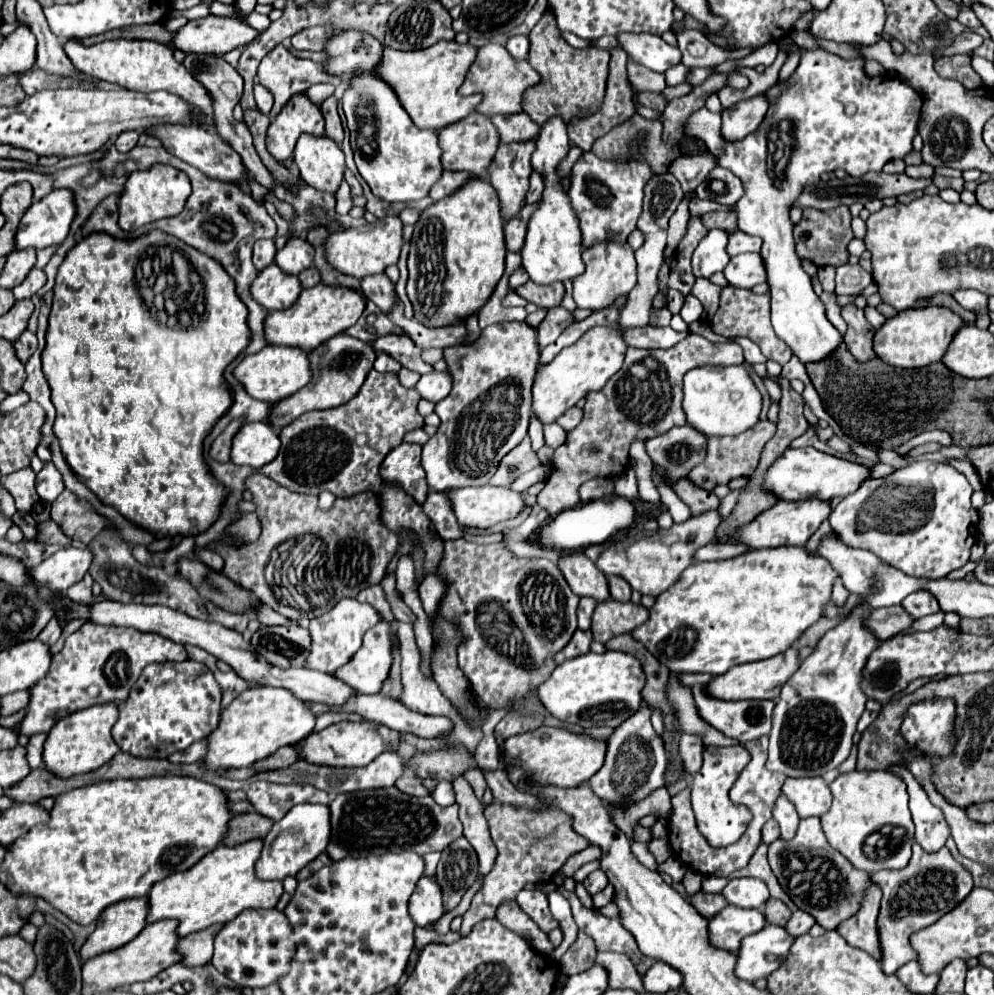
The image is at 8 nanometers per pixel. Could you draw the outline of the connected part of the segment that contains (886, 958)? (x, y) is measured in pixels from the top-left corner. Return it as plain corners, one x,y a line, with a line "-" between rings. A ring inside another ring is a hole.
918,843
912,845
912,859
904,869
878,871
872,875
872,881
878,883
884,893
878,915
878,937
882,947
880,963
886,975
894,975
896,969
900,969
904,963
916,959
908,937
952,911
974,887
972,875
952,857
946,847
936,853
926,853
-
930,883
936,883
936,887

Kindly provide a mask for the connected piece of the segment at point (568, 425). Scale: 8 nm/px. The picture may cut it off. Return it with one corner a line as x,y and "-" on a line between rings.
570,407
562,417
558,417
558,425
562,425
566,431
574,429
582,421
582,409
580,407

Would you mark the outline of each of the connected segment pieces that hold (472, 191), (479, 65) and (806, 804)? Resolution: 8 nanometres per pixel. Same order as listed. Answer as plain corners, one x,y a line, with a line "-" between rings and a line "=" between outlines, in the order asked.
486,177
468,179
466,185
424,209
418,223
414,225
408,255
410,277
406,289
414,305
416,319
426,327
442,327
452,325
454,321
462,321
470,313
478,311
488,301
504,273
504,257
504,219
500,215
500,199
496,195
496,189
488,183
=
488,43
484,47
478,49
478,55
474,59
474,63
470,65
466,79
462,83
462,87
458,89
460,95
474,95
480,93
482,101
476,107
478,113
486,115
486,117
494,117
494,115
514,115
518,111
522,111
520,101
522,101
522,93
526,87
536,85
538,83
538,75
534,73
534,69
528,65
528,61
514,61
510,57
510,53
496,43
=
822,777
786,779
782,793
796,805
800,817
820,817
832,805
832,793

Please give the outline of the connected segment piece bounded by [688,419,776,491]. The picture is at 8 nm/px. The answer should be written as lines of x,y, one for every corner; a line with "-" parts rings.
760,419
754,427
750,427
748,431
734,435
734,437
710,437
708,439
708,449
706,449
706,459
694,467
688,475
688,479
706,489
712,491
716,485
726,485
730,479
736,477
750,477
754,473
754,469
758,467
760,461
760,453
766,445
766,441
776,433
776,423
772,423
770,419

